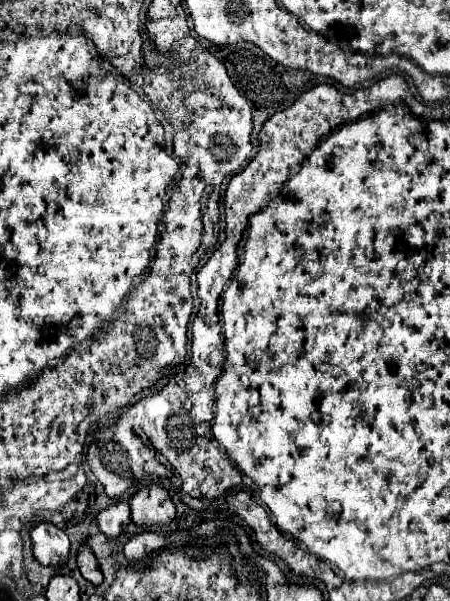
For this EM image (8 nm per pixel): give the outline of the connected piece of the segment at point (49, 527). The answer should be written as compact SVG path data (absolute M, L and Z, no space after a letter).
M40 522L30 530L30 538L32 538L34 558L40 564L44 564L44 566L66 564L70 540L60 528L56 528L50 522Z

